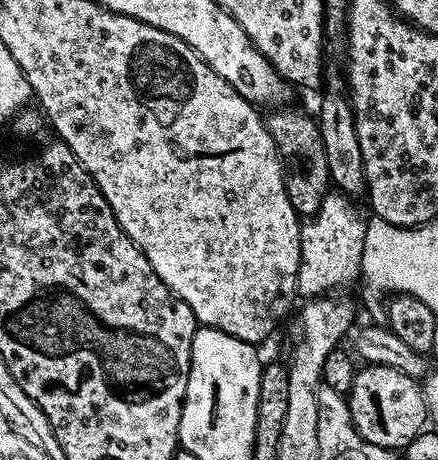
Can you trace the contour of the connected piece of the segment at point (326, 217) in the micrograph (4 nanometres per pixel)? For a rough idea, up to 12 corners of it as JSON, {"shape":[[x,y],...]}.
{"shape":[[331,192],[301,226],[298,293],[361,275],[367,217]]}

